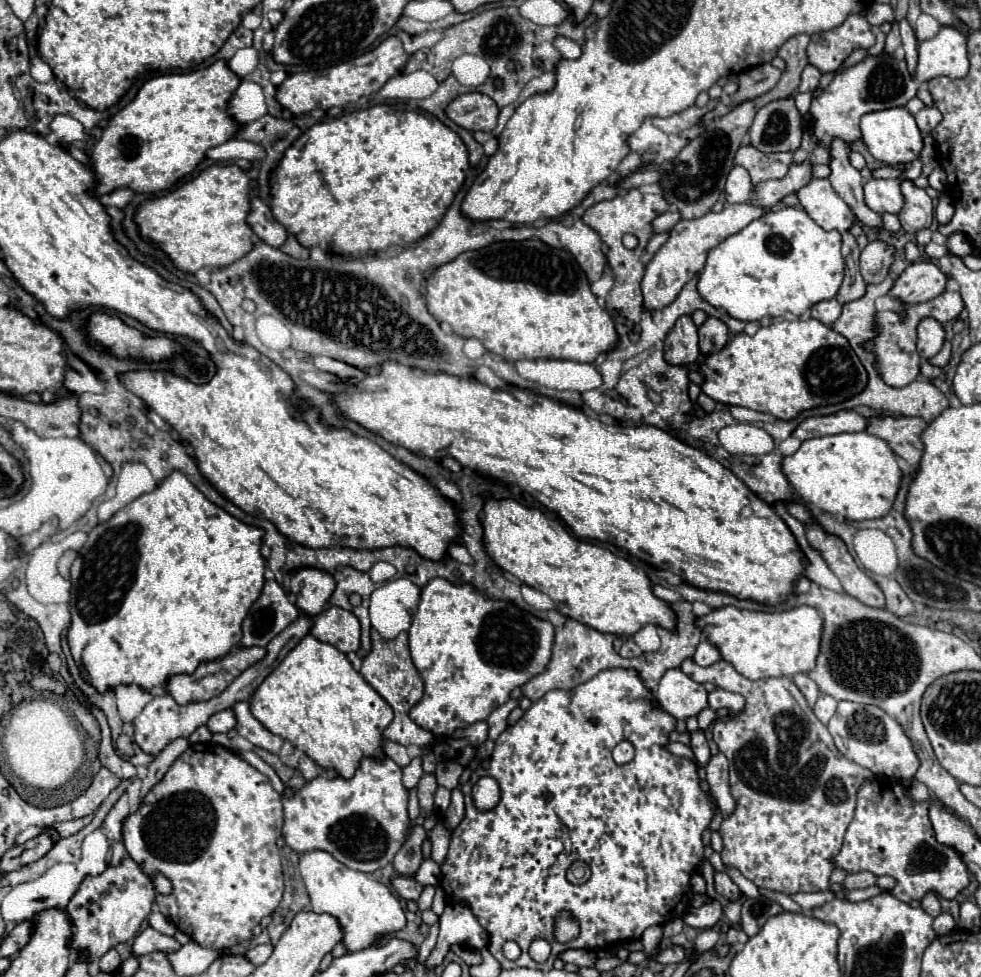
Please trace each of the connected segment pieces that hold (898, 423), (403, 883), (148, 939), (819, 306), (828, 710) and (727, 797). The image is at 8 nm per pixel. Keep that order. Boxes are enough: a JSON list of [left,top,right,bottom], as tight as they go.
[[866,417,926,469],[390,875,422,901],[132,927,180,957],[810,299,842,325],[814,695,838,725],[704,753,736,817]]

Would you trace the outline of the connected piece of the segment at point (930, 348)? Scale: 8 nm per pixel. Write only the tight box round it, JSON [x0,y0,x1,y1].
[918,319,944,359]

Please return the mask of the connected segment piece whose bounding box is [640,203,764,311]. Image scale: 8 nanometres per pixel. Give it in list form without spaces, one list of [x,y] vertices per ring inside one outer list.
[[[742,203],[742,205],[726,205],[720,213],[710,211],[700,219],[692,219],[692,221],[682,219],[680,223],[676,223],[674,229],[670,231],[668,241],[654,253],[652,261],[646,265],[646,271],[644,271],[644,277],[640,283],[642,297],[644,297],[644,309],[656,311],[656,309],[670,305],[676,299],[676,295],[680,293],[680,289],[696,273],[700,273],[700,269],[704,269],[708,249],[716,247],[728,235],[742,231],[748,223],[752,223],[754,219],[758,219],[762,215],[764,215],[764,209],[754,207],[750,203]]]

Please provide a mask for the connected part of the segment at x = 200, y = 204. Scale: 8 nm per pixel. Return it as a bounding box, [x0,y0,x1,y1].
[136,165,254,271]

